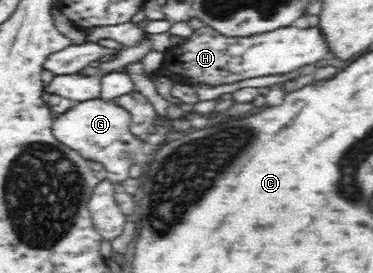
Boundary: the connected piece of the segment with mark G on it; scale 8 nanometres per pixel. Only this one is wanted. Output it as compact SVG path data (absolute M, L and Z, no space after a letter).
M97 98L77 103L63 114L55 115L52 122L52 133L54 137L67 145L70 149L76 150L88 161L98 162L106 168L106 172L113 174L121 174L128 176L127 172L132 166L132 159L129 159L134 153L141 152L144 144L147 144L139 137L136 137L129 130L131 115L125 107L119 106L117 103L105 99Z

